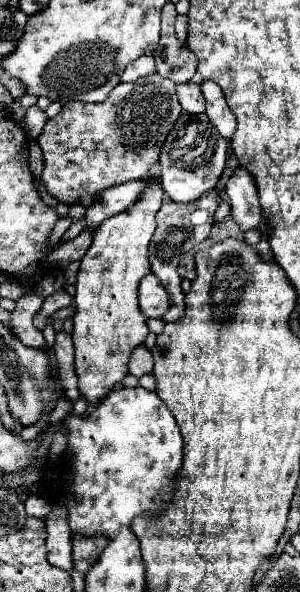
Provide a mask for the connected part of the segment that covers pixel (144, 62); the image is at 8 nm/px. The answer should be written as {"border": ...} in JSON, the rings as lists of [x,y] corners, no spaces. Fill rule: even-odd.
{"border":[[[144,55],[140,59],[136,59],[136,63],[130,63],[124,73],[122,73],[122,81],[136,81],[138,77],[144,77],[144,75],[150,75],[154,73],[156,67],[154,67],[154,59],[152,55]]]}

